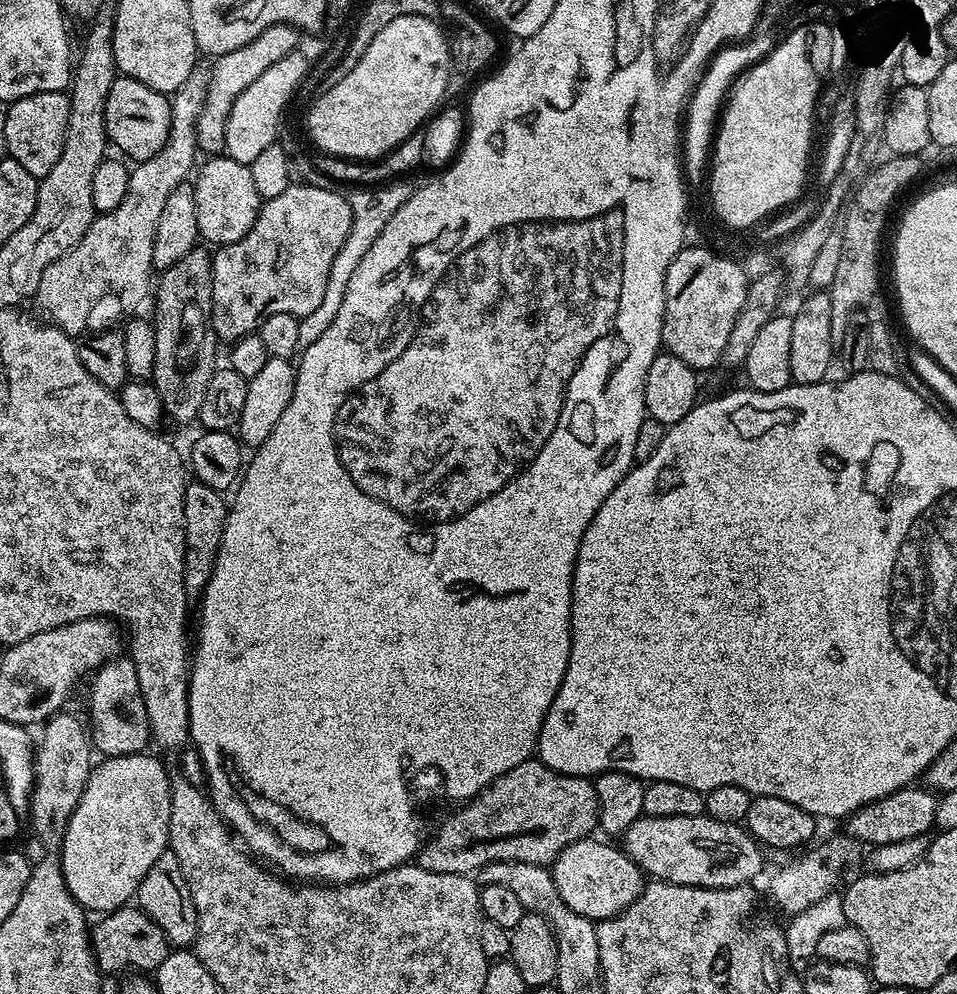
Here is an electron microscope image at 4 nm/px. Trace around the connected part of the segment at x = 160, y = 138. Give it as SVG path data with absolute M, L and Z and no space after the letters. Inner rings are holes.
M121 75L113 82L110 94L106 98L104 125L113 149L125 152L120 154L132 162L149 160L160 153L170 134L172 105L165 93L156 92L142 82Z

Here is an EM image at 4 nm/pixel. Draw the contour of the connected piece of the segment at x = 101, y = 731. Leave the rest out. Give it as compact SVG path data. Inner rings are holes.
M132 659L107 660L95 669L92 678L92 685L88 688L87 723L90 725L90 739L95 751L104 758L143 753L147 749L144 747L152 740L152 727L138 684L138 670Z

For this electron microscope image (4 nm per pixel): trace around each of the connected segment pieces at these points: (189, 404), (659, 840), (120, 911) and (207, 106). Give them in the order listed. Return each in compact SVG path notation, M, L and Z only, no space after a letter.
M203 247L192 248L190 254L178 258L174 266L163 269L154 284L156 341L150 382L162 398L165 417L180 424L188 424L199 417L206 386L218 364L218 341L216 331L211 328L213 253Z
M642 814L622 834L622 847L649 877L678 885L698 885L701 888L735 888L747 885L761 872L764 862L760 850L762 848L743 825L720 822L707 814Z
M138 906L116 908L101 915L90 932L92 950L96 953L96 964L101 973L120 972L123 968L133 968L136 974L152 974L167 958L170 951L168 938L155 921Z
M274 23L269 28L264 29L261 38L251 40L246 46L226 53L225 56L219 57L213 63L216 65L213 66L212 72L210 71L208 76L206 102L202 106L202 114L196 123L196 146L201 153L220 154L224 152L226 122L238 94L242 94L242 90L246 90L246 86L250 86L250 82L254 82L254 78L258 78L258 74L262 74L272 65L274 53L272 53L272 48L268 43L271 42L272 38L290 40L297 34L297 29L293 28L291 24Z

